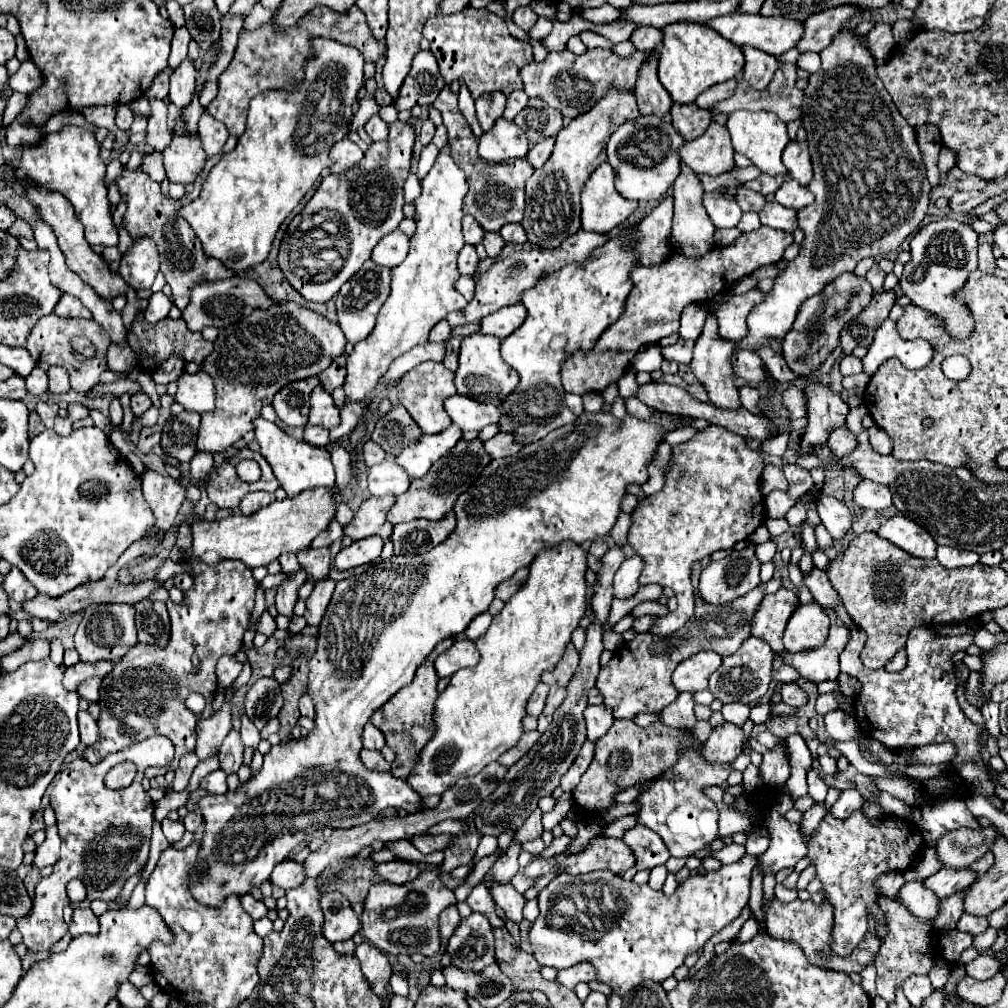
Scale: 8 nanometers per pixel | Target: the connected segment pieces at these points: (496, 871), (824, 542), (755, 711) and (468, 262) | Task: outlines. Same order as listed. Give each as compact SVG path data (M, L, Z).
M512 841L508 851L484 875L482 885L486 885L486 889L490 891L492 883L510 883L512 877L518 873L518 855L520 855L520 845Z
M820 523L816 526L815 535L819 549L823 550L832 547L833 539L823 524Z
M758 703L752 707L752 713L750 713L752 721L754 723L766 723L770 717L772 717L772 703Z
M464 245L458 255L458 271L462 275L472 275L476 271L478 261L480 261L480 257L478 257L476 249L472 245Z

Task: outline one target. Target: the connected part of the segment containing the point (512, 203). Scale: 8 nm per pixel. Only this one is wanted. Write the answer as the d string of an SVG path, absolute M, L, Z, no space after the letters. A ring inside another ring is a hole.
M448 85L440 91L432 105L442 113L454 161L466 173L468 193L464 197L464 213L472 215L484 231L500 231L500 227L506 223L520 223L524 217L524 183L534 171L528 159L510 159L508 163L488 163L480 159L476 151L476 137L458 109L458 97Z

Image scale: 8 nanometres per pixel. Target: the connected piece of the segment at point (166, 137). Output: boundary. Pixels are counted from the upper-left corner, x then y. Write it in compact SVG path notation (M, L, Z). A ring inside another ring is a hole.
M148 99L148 101L150 101L150 117L146 129L146 145L150 145L154 151L162 151L162 147L168 145L172 137L172 131L166 125L168 103L158 99Z

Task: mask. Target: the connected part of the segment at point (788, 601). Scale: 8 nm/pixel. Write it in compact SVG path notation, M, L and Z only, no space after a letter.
M784 587L780 591L776 591L774 595L766 595L750 623L752 635L766 641L774 653L785 650L782 645L782 633L784 633L786 621L792 615L792 611L796 609L796 605L798 605L796 593L788 591Z

